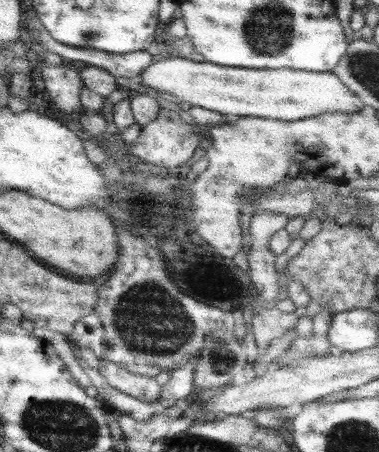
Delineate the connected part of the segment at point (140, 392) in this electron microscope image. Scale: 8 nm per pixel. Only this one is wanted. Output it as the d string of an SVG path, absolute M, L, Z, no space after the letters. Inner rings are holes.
M100 360L97 370L112 389L144 403L152 404L158 401L160 386L153 377L130 373L130 370L106 360Z

